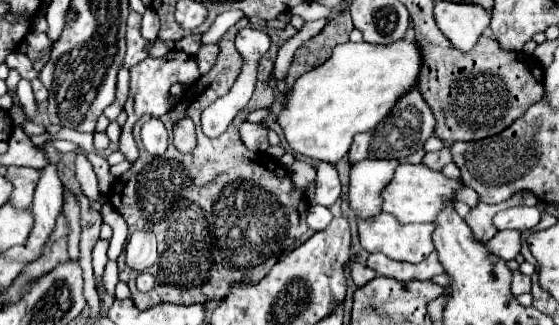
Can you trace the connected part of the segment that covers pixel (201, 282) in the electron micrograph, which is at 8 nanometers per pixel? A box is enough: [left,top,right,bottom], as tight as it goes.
[110,17,308,304]

